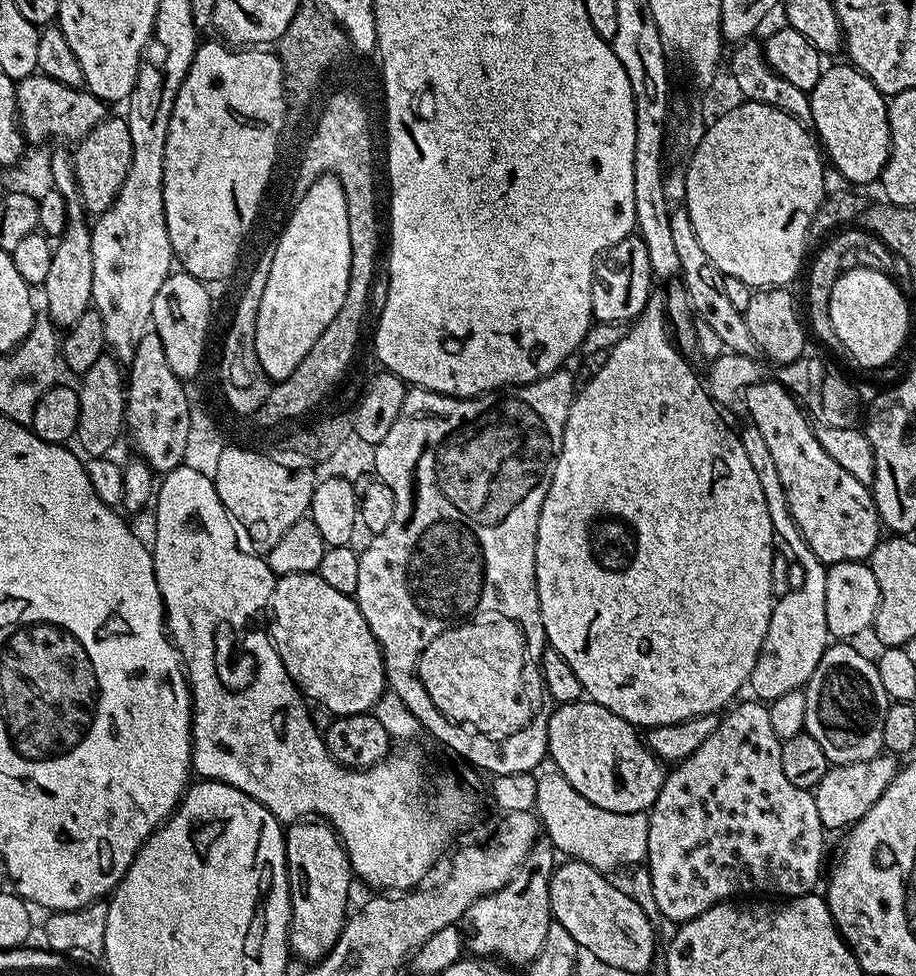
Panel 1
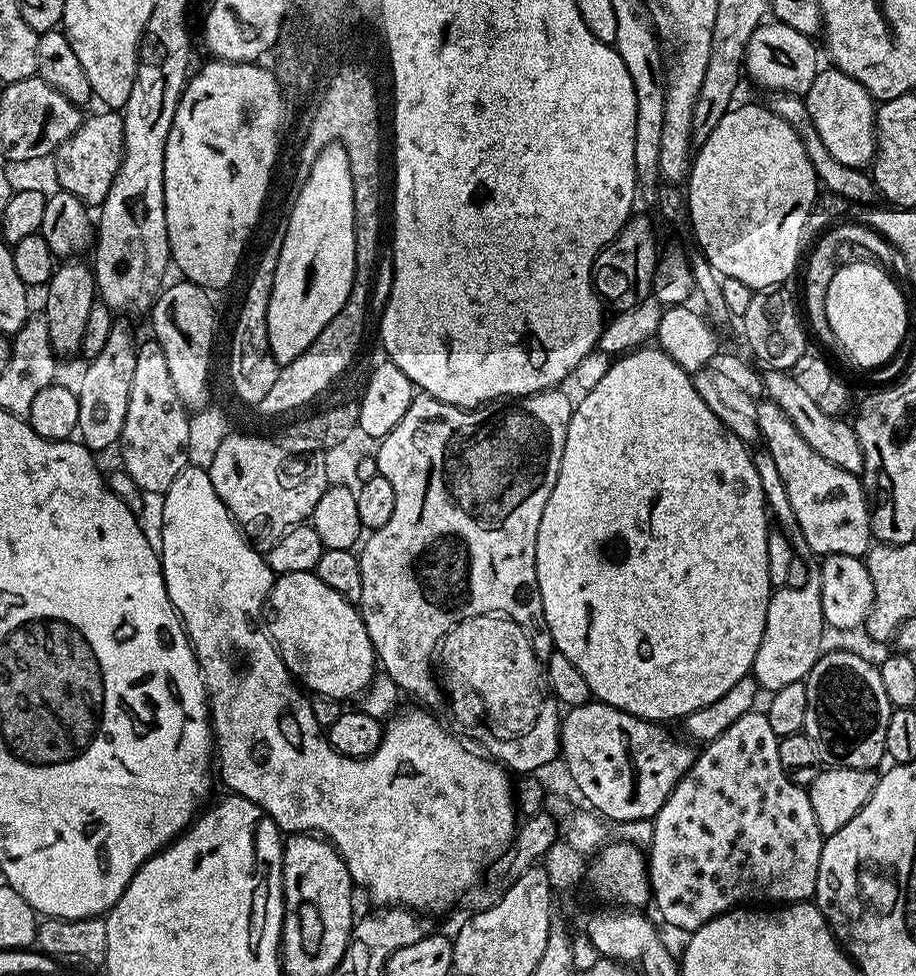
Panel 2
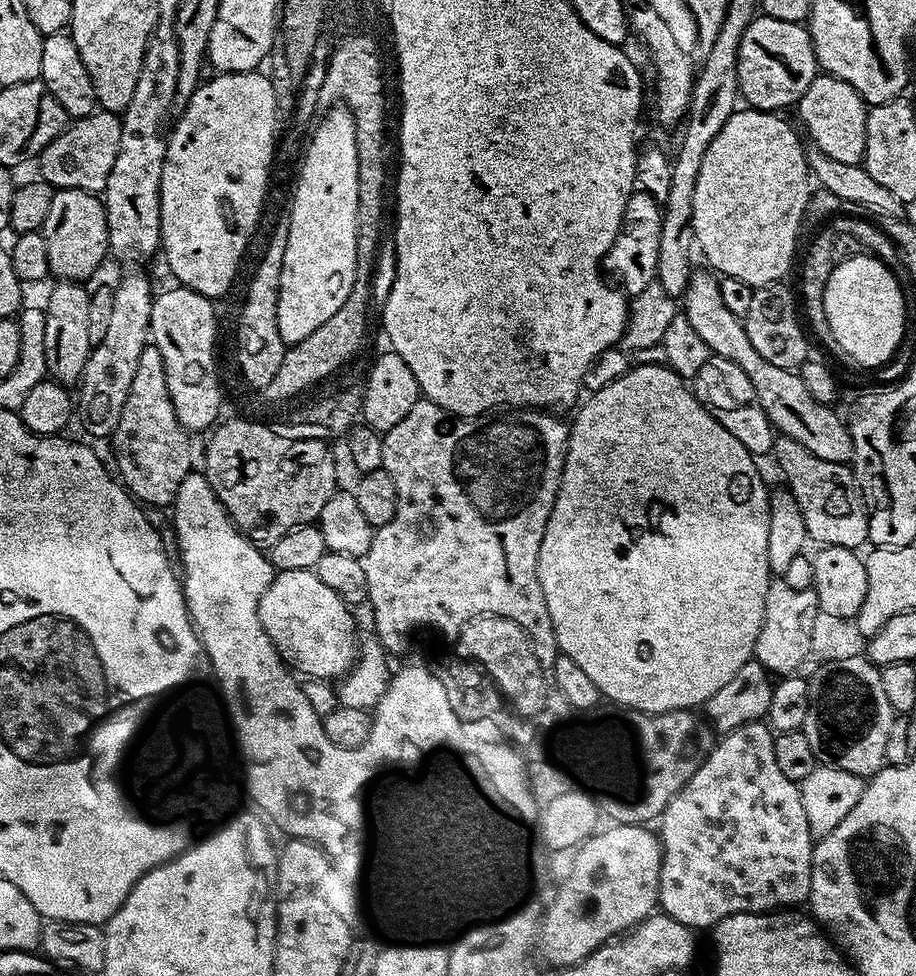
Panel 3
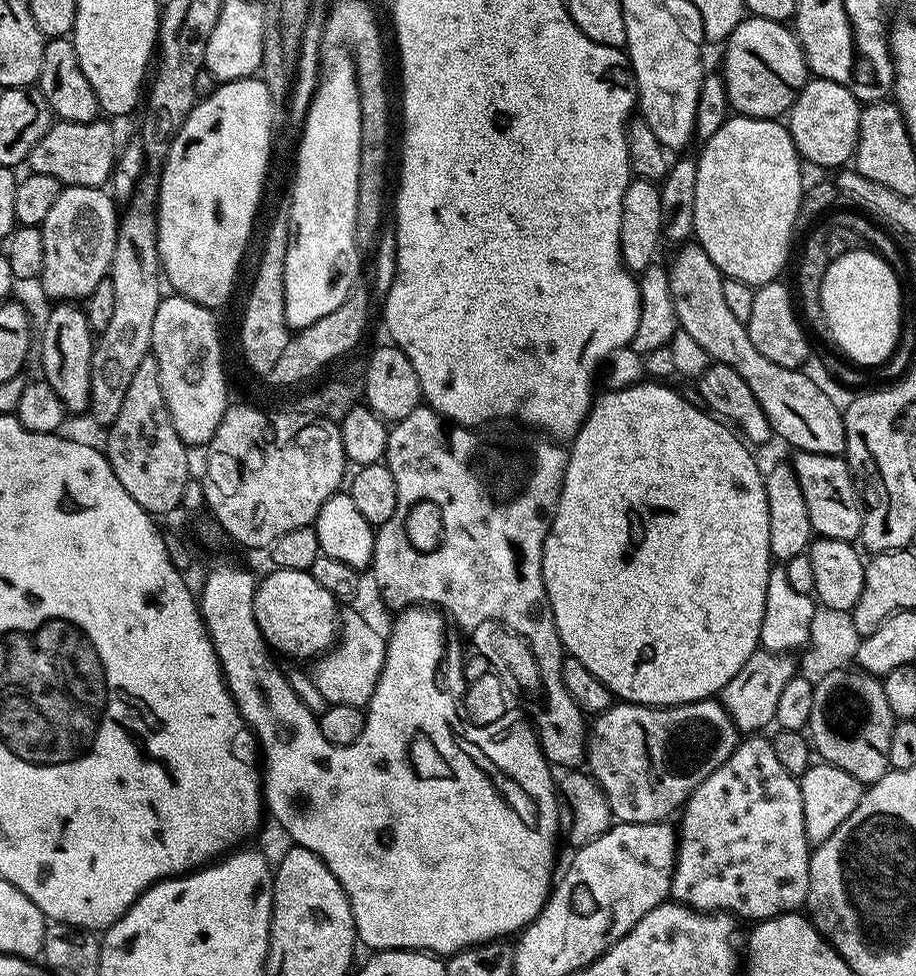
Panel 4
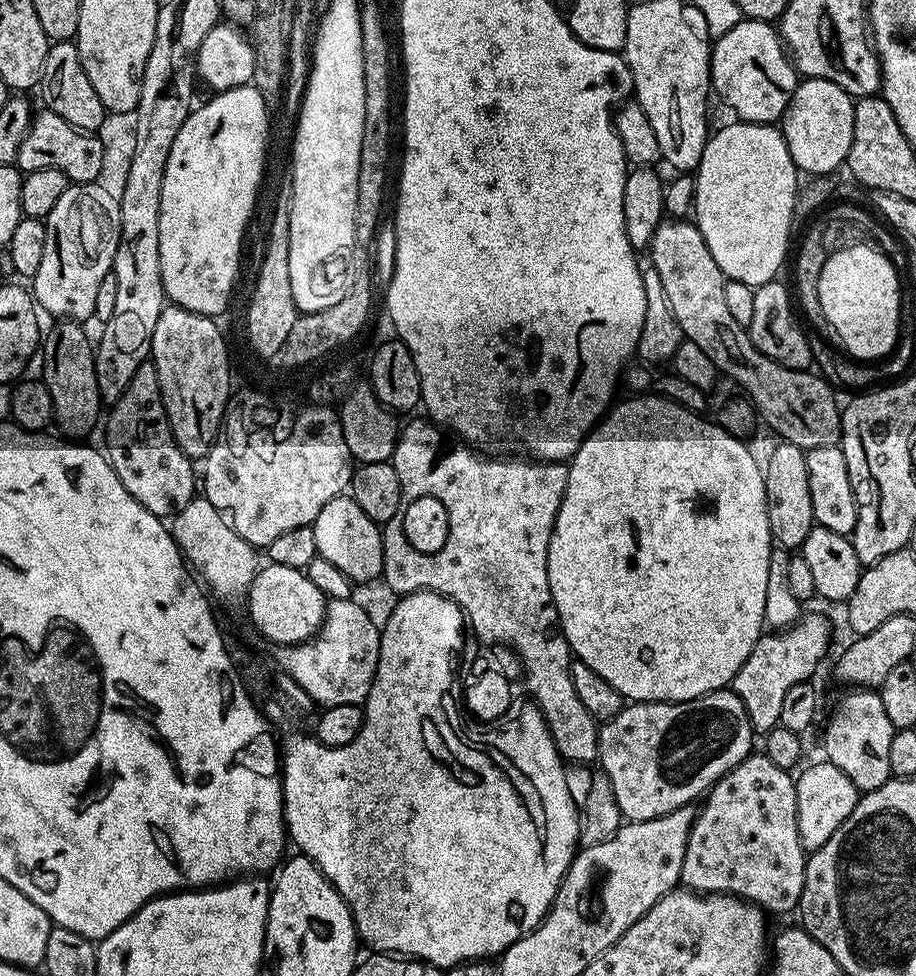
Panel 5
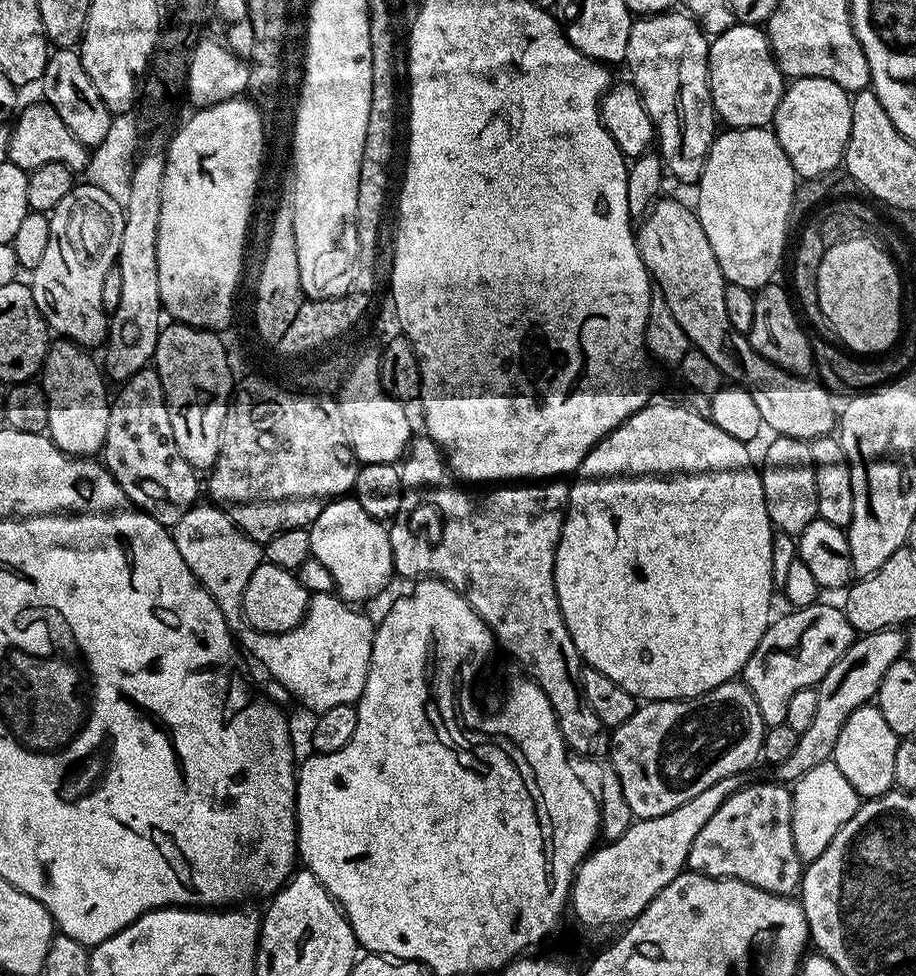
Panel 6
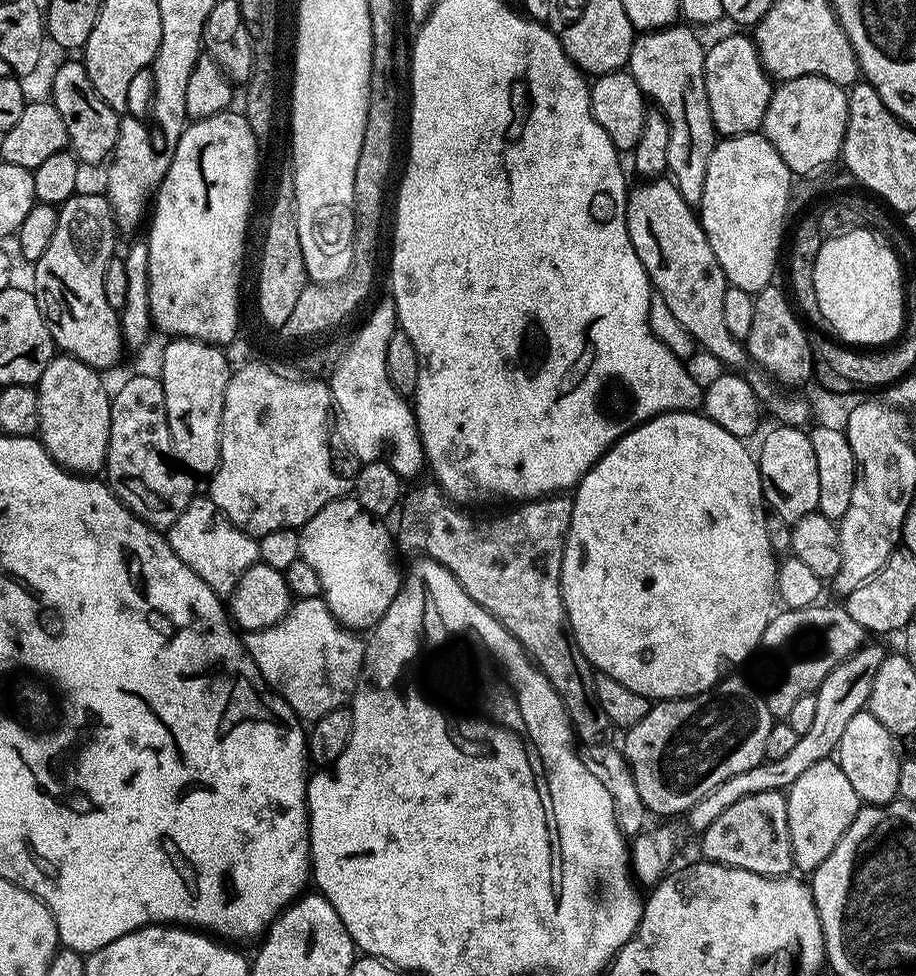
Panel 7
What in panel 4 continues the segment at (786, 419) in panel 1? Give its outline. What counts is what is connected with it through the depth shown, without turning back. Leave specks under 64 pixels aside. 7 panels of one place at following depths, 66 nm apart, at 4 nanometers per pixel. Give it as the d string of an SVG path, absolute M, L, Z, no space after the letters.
M796 452L791 457L792 471L796 474L796 481L800 487L800 493L804 499L804 505L810 518L810 526L817 537L825 536L835 540L855 541L860 534L860 527L864 521L862 511L862 496L858 491L858 485L844 456L827 456L826 454L814 454L813 452Z

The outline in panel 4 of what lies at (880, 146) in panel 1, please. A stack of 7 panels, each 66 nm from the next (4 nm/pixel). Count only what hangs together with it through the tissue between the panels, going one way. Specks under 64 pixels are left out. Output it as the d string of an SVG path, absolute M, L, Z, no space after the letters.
M819 78L809 79L786 113L786 127L796 151L807 163L809 160L820 168L836 170L847 165L844 163L853 159L856 150L861 107L861 101L846 86Z

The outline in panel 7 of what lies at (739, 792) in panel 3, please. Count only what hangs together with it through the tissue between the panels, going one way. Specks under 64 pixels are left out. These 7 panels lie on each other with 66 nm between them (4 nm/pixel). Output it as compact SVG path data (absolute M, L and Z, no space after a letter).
M767 792L766 794L750 794L750 798L742 798L742 802L734 802L708 828L703 829L700 848L703 859L714 864L725 864L738 870L750 870L759 876L787 876L793 871L792 843L790 842L790 822L788 821L788 797L784 792Z

